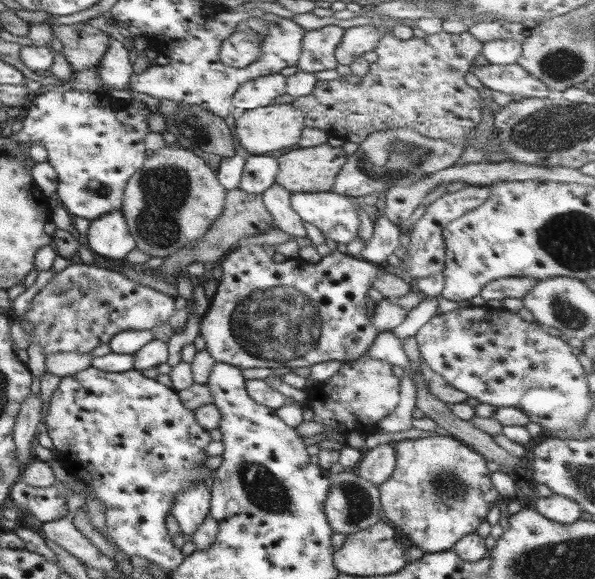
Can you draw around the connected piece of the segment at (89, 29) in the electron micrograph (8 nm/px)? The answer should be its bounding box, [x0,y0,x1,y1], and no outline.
[50,22,109,72]

